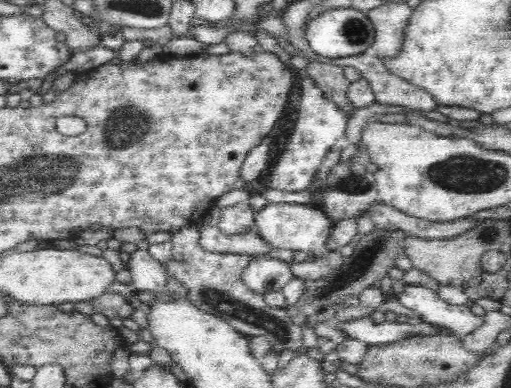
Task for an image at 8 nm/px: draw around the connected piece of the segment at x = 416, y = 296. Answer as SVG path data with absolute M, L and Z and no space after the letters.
M405 285L398 301L420 315L424 323L445 329L454 337L462 337L482 325L483 318L472 313L465 305L444 302L436 290L418 285Z

